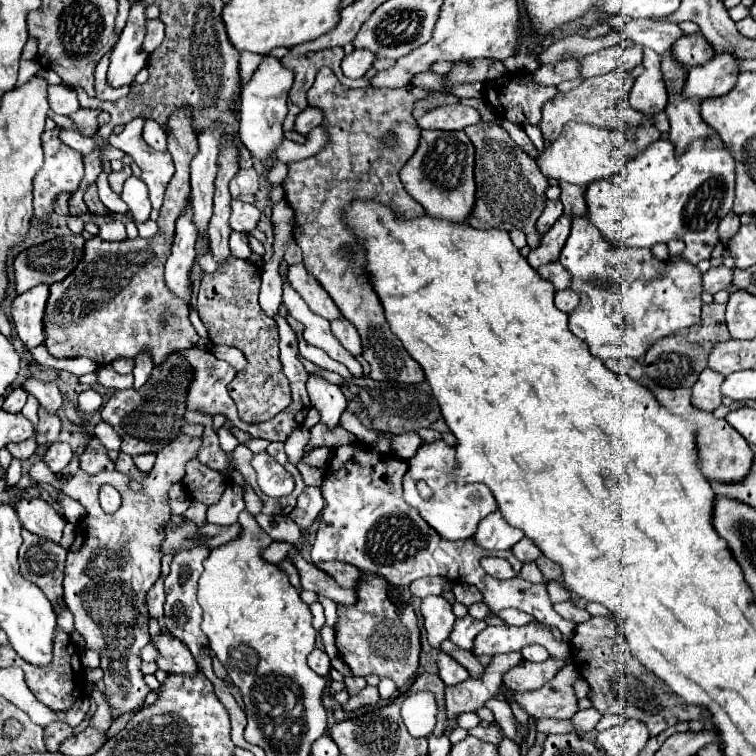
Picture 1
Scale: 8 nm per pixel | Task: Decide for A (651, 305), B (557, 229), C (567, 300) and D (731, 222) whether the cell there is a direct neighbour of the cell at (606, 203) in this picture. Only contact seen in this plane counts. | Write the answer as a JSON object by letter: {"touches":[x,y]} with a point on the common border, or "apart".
{"A":{"touches":[608,240]},"B":"apart","C":"apart","D":{"touches":[719,223]}}

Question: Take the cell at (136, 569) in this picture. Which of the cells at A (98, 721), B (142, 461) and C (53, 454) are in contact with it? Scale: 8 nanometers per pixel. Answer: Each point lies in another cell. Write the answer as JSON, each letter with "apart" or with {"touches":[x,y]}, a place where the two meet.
{"A":{"touches":[107,704]},"B":{"touches":[153,465]},"C":{"touches":[49,467]}}

